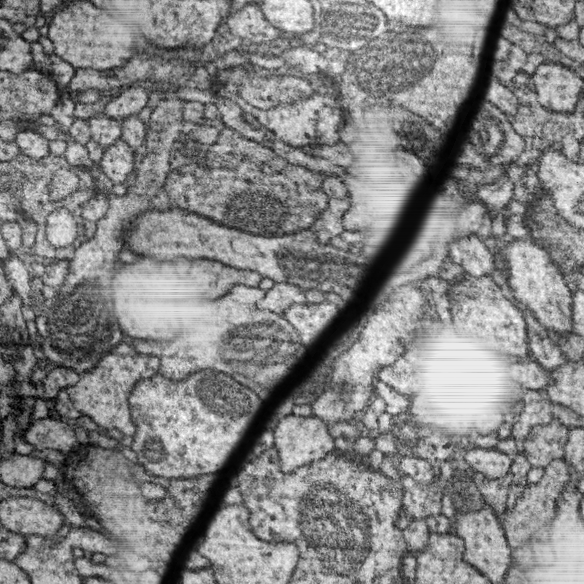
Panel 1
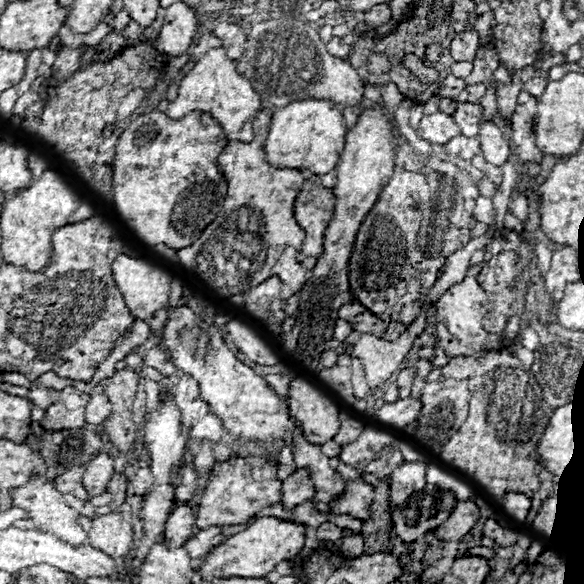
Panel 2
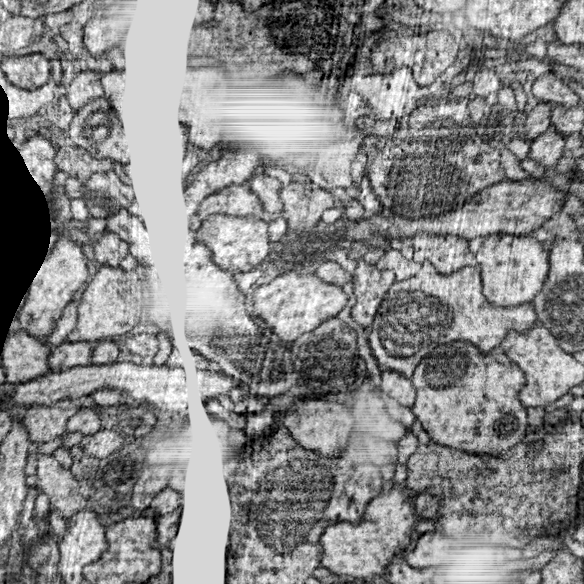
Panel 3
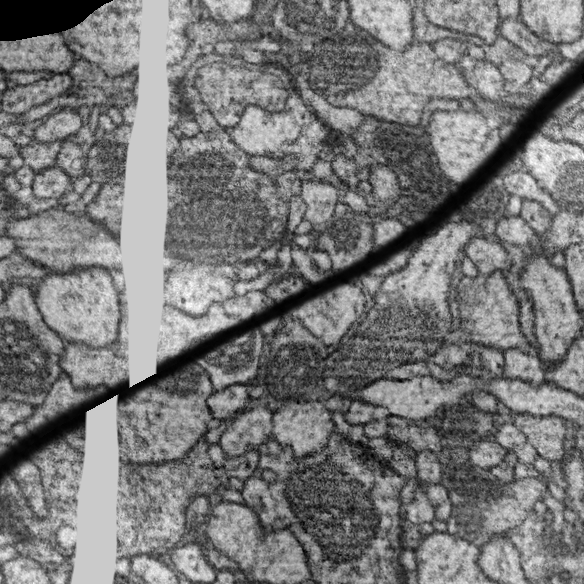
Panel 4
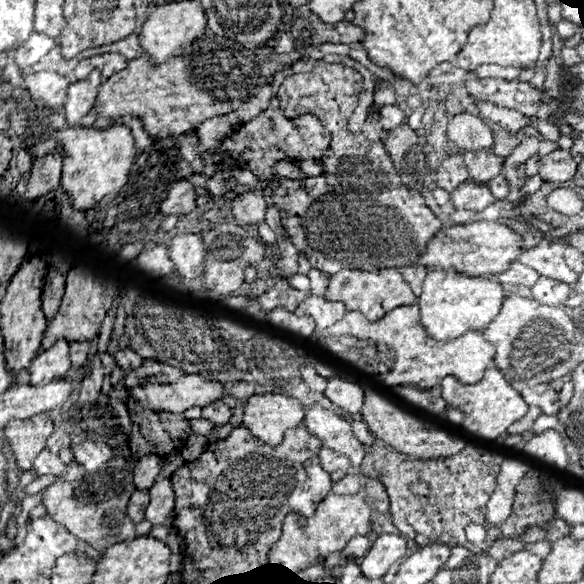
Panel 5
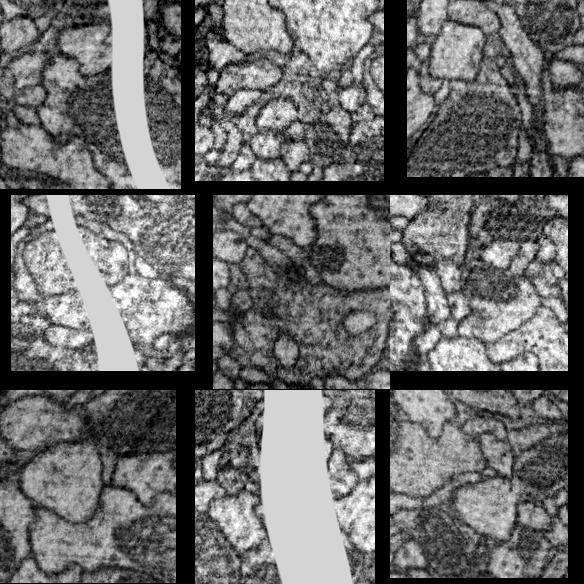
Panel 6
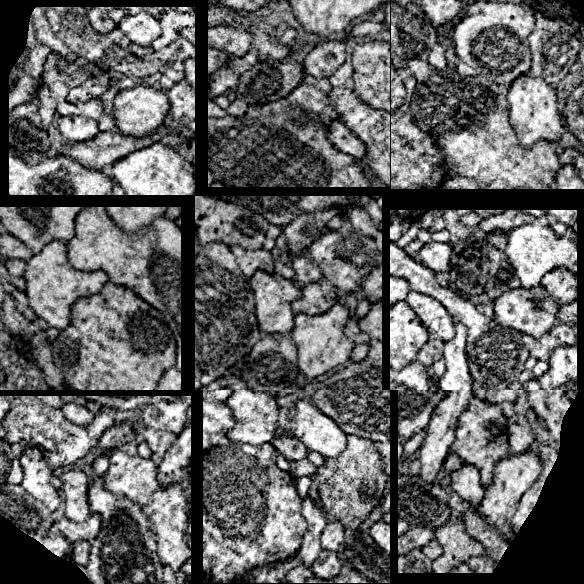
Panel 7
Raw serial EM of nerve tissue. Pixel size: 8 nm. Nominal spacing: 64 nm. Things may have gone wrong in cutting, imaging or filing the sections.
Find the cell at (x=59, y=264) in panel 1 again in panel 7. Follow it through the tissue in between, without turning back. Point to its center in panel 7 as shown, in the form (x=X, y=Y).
(x=74, y=130)

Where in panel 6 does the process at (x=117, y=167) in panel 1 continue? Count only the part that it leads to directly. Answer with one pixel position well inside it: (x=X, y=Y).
(x=274, y=175)

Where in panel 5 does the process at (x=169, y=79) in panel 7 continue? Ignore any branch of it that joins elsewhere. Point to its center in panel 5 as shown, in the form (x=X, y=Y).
(x=498, y=186)

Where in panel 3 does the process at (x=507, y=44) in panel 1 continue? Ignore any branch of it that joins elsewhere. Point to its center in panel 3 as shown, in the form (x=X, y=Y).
(x=100, y=33)

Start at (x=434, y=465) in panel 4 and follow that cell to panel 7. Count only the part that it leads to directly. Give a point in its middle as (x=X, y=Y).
(x=334, y=534)

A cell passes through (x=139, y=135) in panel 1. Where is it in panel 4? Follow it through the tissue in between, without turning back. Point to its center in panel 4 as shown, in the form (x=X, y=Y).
(x=70, y=158)

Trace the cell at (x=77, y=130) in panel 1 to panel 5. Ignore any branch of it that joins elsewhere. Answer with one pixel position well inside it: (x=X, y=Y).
(x=512, y=168)

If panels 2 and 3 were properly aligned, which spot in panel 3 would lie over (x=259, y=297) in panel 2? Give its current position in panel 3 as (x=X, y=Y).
(x=376, y=288)

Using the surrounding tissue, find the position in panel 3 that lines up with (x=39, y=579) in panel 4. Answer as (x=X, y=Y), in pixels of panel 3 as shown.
(x=550, y=575)

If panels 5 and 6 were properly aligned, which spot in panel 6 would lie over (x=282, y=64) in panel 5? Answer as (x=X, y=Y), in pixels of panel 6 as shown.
(x=125, y=227)

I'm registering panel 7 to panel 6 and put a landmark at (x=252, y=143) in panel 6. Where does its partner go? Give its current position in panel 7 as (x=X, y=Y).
(x=190, y=59)

